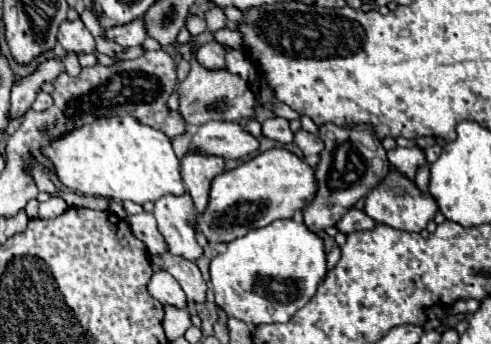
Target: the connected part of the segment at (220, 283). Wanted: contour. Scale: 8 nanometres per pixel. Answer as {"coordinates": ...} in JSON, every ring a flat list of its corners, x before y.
{"coordinates":[[278,219,278,221,272,221,270,225,266,227,260,227,260,229,250,229,244,237,238,237,234,239,232,243,228,243,228,249,220,255,216,255,210,263,210,277,212,277,212,291,216,295,216,303,218,307,222,307,230,317,236,317,248,325,262,325,262,323,286,323,298,309,302,309,310,299,312,295,316,293,318,285,324,281,324,275,326,275,326,249,324,249,324,239,314,233,312,229,308,229,304,223,296,223,294,219]]}

